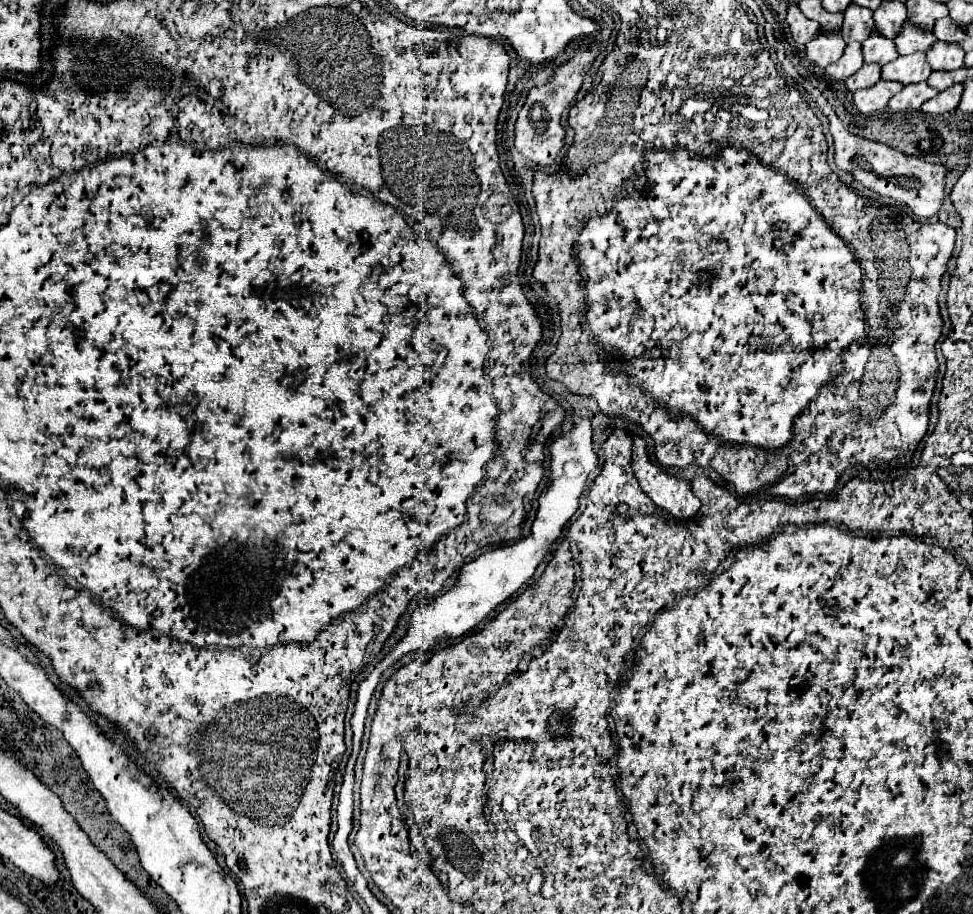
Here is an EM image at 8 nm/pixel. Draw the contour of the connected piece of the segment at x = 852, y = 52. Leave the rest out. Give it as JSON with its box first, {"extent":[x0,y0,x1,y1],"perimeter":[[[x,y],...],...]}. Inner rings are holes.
{"extent":[826,41,864,81],"perimeter":[[[852,41],[852,43],[846,45],[844,55],[834,65],[828,65],[826,67],[826,73],[830,77],[834,77],[836,81],[844,81],[852,73],[856,73],[862,65],[864,65],[864,59],[862,59],[862,51],[860,51],[860,43]]]}

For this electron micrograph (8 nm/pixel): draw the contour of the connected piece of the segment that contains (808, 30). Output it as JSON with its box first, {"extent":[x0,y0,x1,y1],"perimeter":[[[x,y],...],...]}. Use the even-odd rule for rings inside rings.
{"extent":[786,3,820,43],"perimeter":[[[790,3],[790,5],[788,5],[788,15],[786,15],[786,19],[788,19],[790,33],[792,33],[792,37],[794,37],[796,43],[806,43],[808,39],[816,37],[816,33],[820,31],[820,25],[818,25],[816,21],[808,19],[808,17],[800,11],[800,7],[798,7],[796,3]]]}

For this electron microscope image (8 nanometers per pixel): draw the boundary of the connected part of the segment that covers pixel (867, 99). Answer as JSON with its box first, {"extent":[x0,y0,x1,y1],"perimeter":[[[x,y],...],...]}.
{"extent":[854,79,904,113],"perimeter":[[[880,79],[876,85],[868,89],[860,89],[854,93],[854,103],[860,109],[860,113],[874,113],[878,109],[884,109],[892,95],[896,95],[904,85],[896,81],[884,81]]]}

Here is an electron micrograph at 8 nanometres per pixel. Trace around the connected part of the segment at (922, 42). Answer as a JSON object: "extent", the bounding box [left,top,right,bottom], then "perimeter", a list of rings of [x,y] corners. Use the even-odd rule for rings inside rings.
{"extent":[894,21,936,55],"perimeter":[[[910,21],[904,23],[902,31],[898,33],[898,37],[894,39],[896,43],[896,51],[900,55],[910,55],[910,53],[924,53],[926,49],[930,49],[936,43],[936,37],[932,31],[928,29],[920,29],[918,25],[912,25]]]}

